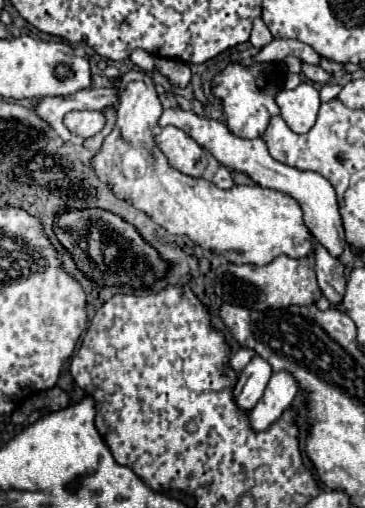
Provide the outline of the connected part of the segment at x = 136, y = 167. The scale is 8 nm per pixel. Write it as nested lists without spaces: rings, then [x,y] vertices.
[[[131,70],[121,76],[119,84],[119,108],[117,108],[117,120],[111,130],[111,134],[103,140],[101,150],[91,158],[91,166],[101,182],[107,182],[113,188],[113,194],[129,204],[133,208],[145,212],[153,222],[163,226],[169,234],[187,236],[195,244],[199,244],[205,250],[211,250],[215,254],[225,256],[233,264],[269,264],[273,258],[285,254],[289,258],[303,258],[313,254],[313,236],[303,224],[301,208],[283,192],[261,188],[259,184],[253,186],[241,186],[233,184],[233,188],[223,190],[217,188],[213,182],[205,178],[193,178],[187,176],[173,166],[169,166],[167,158],[161,154],[161,150],[153,142],[153,128],[157,126],[157,120],[163,112],[163,106],[159,102],[159,96],[155,92],[155,84],[151,76],[139,74],[143,70]]]

